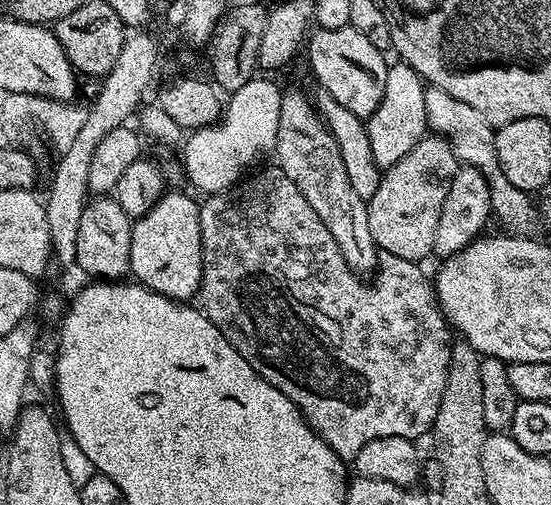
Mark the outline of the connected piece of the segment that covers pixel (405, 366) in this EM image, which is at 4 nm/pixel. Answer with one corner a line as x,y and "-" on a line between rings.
271,165
268,171
259,171
256,175
248,174
246,178
235,184
229,191
220,191
217,195
207,195
202,200
199,208
199,216
201,217
201,261
203,262
203,272
201,273
201,285
199,286
199,294
197,296
198,306
201,308
204,317
213,324
213,326
224,335
229,341
229,345
233,345
233,349
237,349
237,353
241,353
241,357
245,357
245,361
249,361
249,365
256,373
265,381
269,381
269,385
273,385
277,389
281,389
281,393
285,393
285,397
289,397
289,401
293,401
293,405
297,405
297,409
303,414
303,419
315,428
316,433
325,441
325,445
329,445
339,458
344,461
354,460
357,453
361,453
361,449
365,449
365,445
369,445
369,441
373,441
377,437
405,437
412,441
418,440
418,435
423,435
432,430
435,426
435,418
437,417
437,405
441,405
441,393
445,393
445,377
449,373
449,361
451,360
451,344
453,342
453,331
446,319
443,318
443,312
439,309
439,300
435,298
435,289
429,275
422,271
422,266
413,261
405,261
405,257
393,257
393,253
382,253
379,257
379,266
373,272
375,280
372,283
363,283
360,276
349,269
349,265
343,257
341,257
341,249
337,249
337,241
333,241
333,233
329,233
329,229
325,229
325,221
321,221
321,217
317,217
317,213
313,213
313,205
309,205
309,201
305,201
305,197
301,197
301,189
297,189
297,185
293,185
293,181
289,181
289,177
285,177
285,173
279,170
278,166

